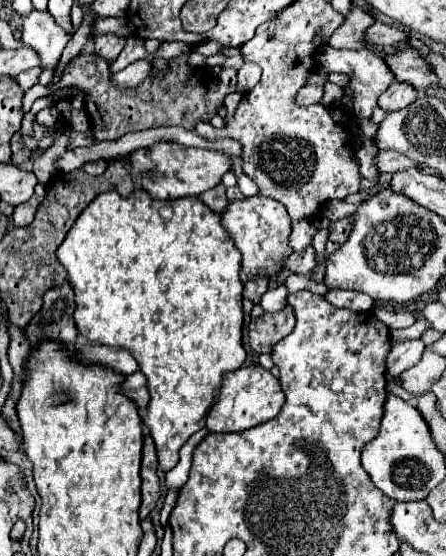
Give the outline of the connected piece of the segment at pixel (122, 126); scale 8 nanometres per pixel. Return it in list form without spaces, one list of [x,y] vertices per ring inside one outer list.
[[[79,54],[69,62],[69,66],[63,72],[63,78],[53,88],[35,84],[29,88],[23,96],[23,108],[31,108],[37,98],[51,96],[55,90],[67,86],[79,86],[85,94],[85,110],[89,114],[93,132],[97,140],[115,140],[121,138],[127,132],[157,128],[157,126],[183,126],[187,130],[193,130],[199,120],[211,120],[215,116],[215,110],[223,106],[223,98],[229,92],[235,92],[235,86],[225,86],[219,82],[219,78],[209,68],[195,68],[191,70],[187,66],[187,56],[179,56],[169,60],[171,70],[167,74],[155,72],[157,80],[145,80],[141,86],[133,90],[123,90],[111,86],[111,72],[109,62],[99,58],[97,54],[85,56]]]

